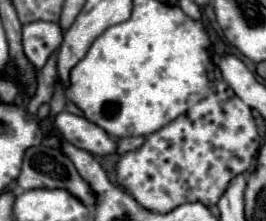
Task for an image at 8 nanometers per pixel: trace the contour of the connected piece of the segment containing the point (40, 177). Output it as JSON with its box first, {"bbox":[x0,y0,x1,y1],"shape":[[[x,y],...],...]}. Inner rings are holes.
{"bbox":[16,146,94,204],"shape":[[[32,146],[24,154],[22,176],[16,178],[22,190],[32,188],[66,188],[70,194],[80,198],[84,204],[94,204],[94,194],[90,186],[82,180],[72,160],[62,152],[48,146]]]}

